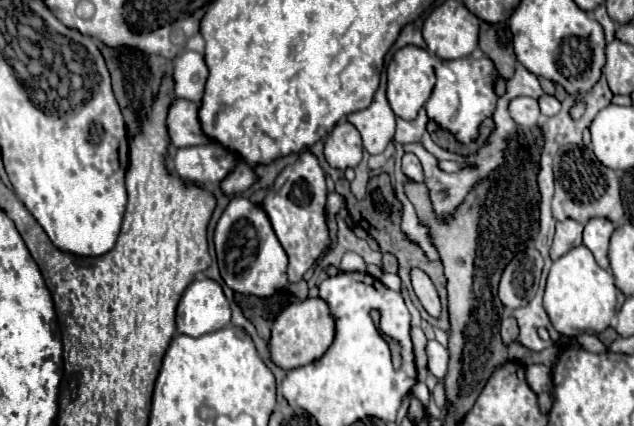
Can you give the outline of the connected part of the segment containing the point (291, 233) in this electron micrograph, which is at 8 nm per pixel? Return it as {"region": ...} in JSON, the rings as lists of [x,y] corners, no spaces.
{"region":[[[304,152],[300,158],[286,166],[274,180],[272,190],[266,194],[262,208],[268,214],[272,228],[288,254],[288,278],[290,282],[300,282],[304,272],[314,266],[314,262],[330,248],[330,232],[326,224],[326,178],[318,160]]]}

